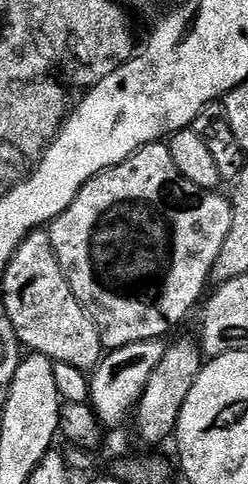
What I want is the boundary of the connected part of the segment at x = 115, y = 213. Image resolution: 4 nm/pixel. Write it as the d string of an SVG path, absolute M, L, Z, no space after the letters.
M159 141L142 147L138 152L131 154L122 164L112 166L91 178L80 189L78 196L70 204L70 208L66 208L66 212L62 212L51 222L47 233L52 241L58 264L62 268L74 296L83 304L84 311L94 320L100 333L100 342L104 345L105 351L109 351L122 348L126 344L145 342L151 338L163 339L164 334L171 332L172 326L178 325L192 309L194 309L193 311L197 309L198 303L205 297L204 285L209 285L212 269L222 252L222 244L226 242L226 236L230 234L231 219L231 201L225 195L223 198L216 190L203 190L198 188L198 184L186 180L186 176L182 176L182 172L178 172L178 164L174 164L174 156L170 156L167 145L163 141Z

